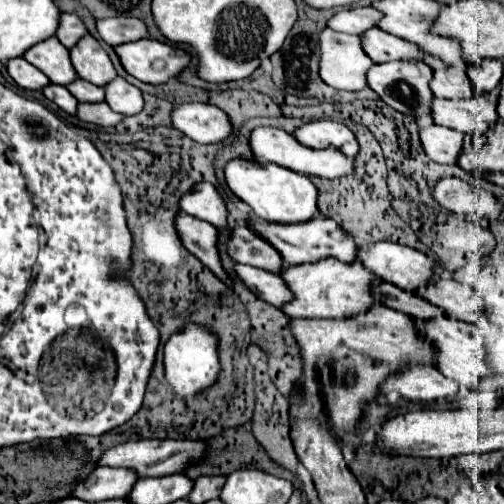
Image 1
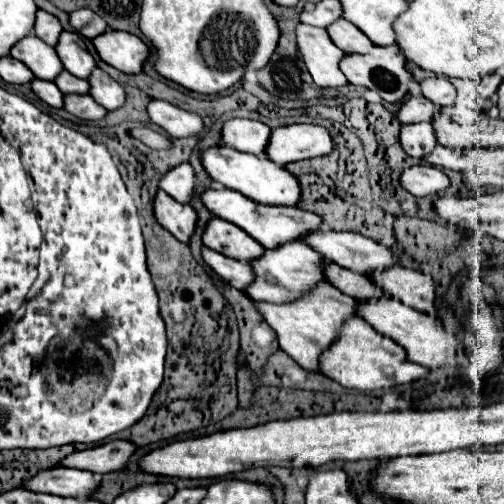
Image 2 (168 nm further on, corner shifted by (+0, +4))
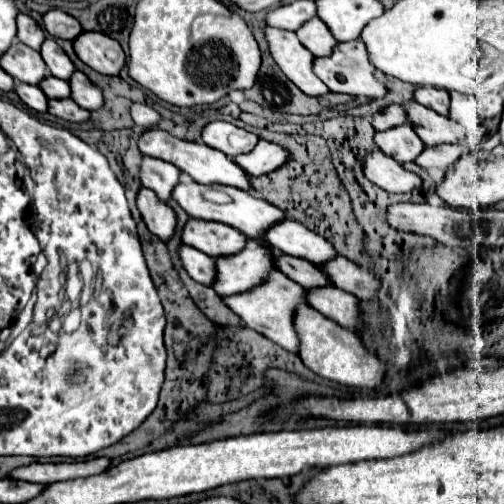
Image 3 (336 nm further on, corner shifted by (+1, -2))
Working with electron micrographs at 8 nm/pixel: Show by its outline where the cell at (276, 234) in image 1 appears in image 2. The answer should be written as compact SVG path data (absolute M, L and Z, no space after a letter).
M221 188L221 190L205 190L201 194L201 202L205 208L223 220L229 220L231 224L237 224L243 228L249 236L253 236L263 248L275 248L275 244L283 244L287 240L301 240L303 234L319 230L321 220L313 212L301 210L297 206L267 206L267 204L257 204L255 200L249 200L237 190Z

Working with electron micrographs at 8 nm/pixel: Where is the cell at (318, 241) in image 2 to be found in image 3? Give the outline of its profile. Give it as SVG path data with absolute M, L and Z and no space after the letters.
M284 220L276 226L272 226L266 232L264 240L272 248L280 250L282 254L304 258L316 266L326 262L326 258L338 256L338 252L334 252L334 246L330 246L330 242L326 242L326 238L322 238L320 234L314 234L312 230L308 230L306 226L302 226L294 220Z

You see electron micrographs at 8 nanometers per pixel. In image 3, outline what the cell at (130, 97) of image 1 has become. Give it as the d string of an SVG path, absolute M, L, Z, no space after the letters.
M74 72L70 78L70 88L72 88L72 100L82 106L84 110L100 110L104 106L104 94L98 86L94 86L90 82L90 78L86 78L86 74L82 72Z

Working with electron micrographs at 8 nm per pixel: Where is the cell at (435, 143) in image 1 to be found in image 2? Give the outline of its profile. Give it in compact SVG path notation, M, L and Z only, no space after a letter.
M419 122L419 124L405 124L401 126L399 140L403 150L413 156L413 158L423 158L431 148L435 148L435 134L429 122Z

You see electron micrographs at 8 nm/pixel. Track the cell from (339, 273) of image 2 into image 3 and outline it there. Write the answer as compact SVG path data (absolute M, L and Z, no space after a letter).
M280 254L276 264L282 274L286 274L290 280L298 282L306 290L310 290L310 286L330 286L330 282L326 282L326 274L322 274L322 270L318 270L318 266L302 260L302 258Z

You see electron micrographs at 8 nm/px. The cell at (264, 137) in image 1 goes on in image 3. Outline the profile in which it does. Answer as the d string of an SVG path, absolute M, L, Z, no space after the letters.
M210 122L202 130L202 142L210 148L224 152L228 158L236 158L238 154L250 152L258 144L258 136L238 128L230 122Z

